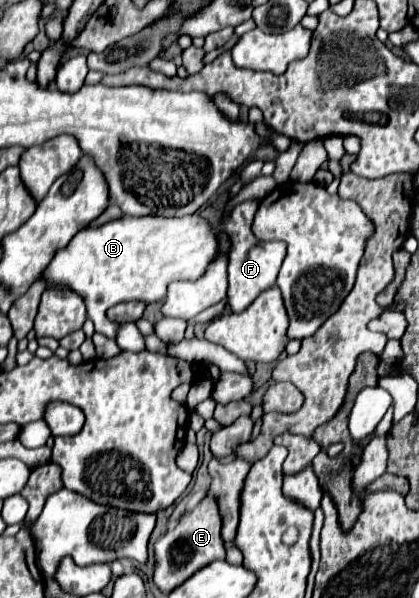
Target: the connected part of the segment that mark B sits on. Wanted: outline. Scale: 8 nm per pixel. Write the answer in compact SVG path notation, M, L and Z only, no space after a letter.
M198 214L182 218L122 216L74 236L62 252L56 252L40 278L46 280L46 288L74 290L84 300L96 332L114 338L119 324L107 318L108 308L130 300L158 302L166 296L170 282L202 276L216 258L218 242L210 228Z

